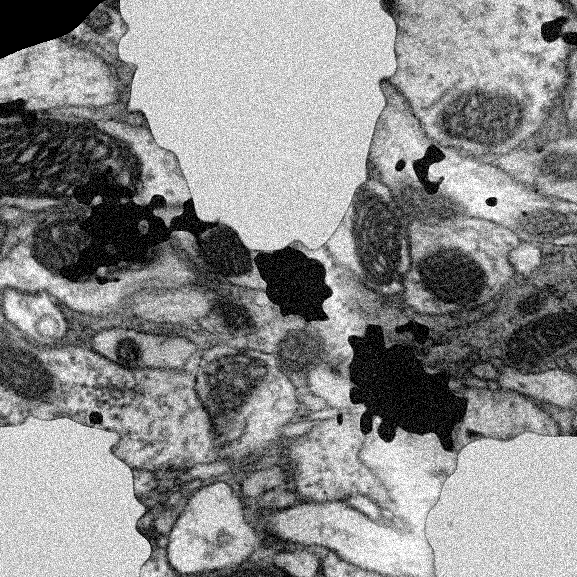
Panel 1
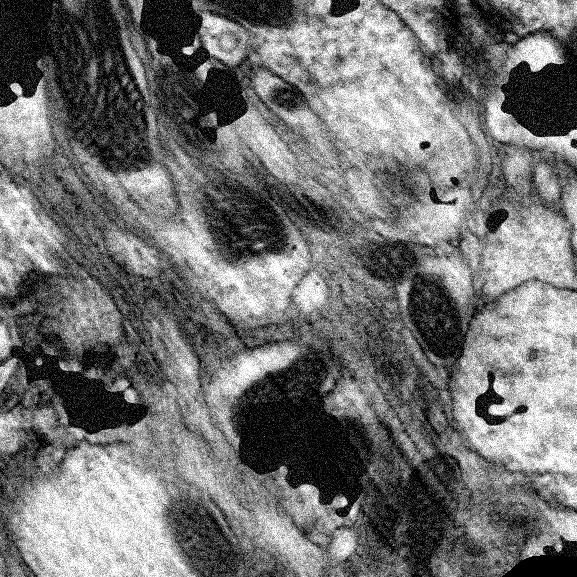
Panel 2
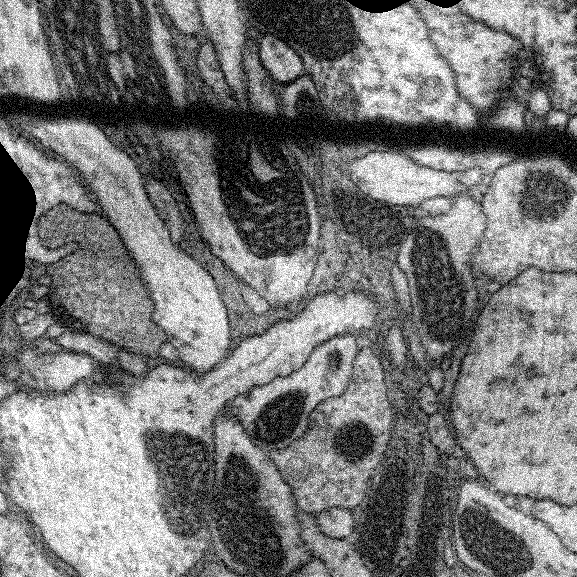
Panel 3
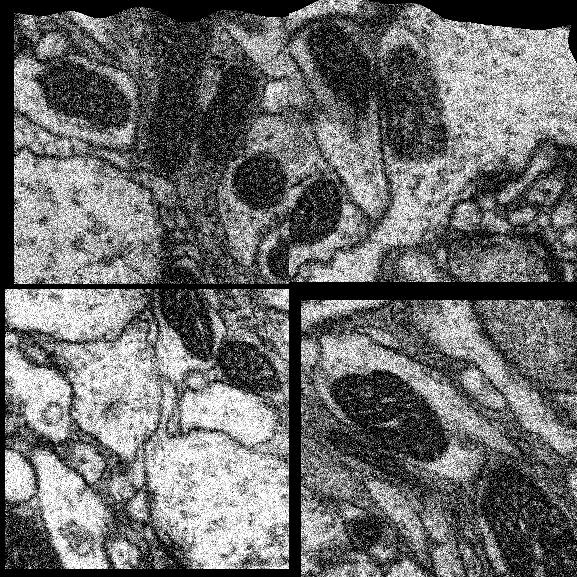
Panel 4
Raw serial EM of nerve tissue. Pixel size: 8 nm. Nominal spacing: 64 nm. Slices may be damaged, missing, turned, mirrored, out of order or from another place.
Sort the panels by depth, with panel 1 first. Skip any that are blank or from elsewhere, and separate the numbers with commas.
1, 2, 4, 3

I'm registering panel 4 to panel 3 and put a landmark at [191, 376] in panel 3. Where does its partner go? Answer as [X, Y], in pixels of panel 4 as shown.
[415, 235]

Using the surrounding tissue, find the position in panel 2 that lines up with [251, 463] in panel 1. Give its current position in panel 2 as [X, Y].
[494, 178]

